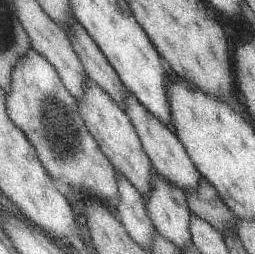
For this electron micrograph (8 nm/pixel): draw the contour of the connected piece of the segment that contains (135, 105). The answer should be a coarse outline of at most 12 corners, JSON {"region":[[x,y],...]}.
{"region":[[128,91],[129,116],[153,172],[180,190],[200,174],[175,132]]}

